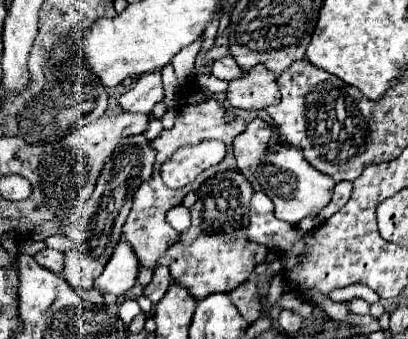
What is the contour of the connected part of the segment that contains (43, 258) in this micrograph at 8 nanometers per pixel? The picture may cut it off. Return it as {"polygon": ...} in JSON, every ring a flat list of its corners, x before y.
{"polygon":[[43,249,43,251,39,251,33,259,35,259,41,267,45,267,45,269,57,273,57,275,63,275,63,259,65,259,63,253,59,253,59,251,55,251,55,249]]}

